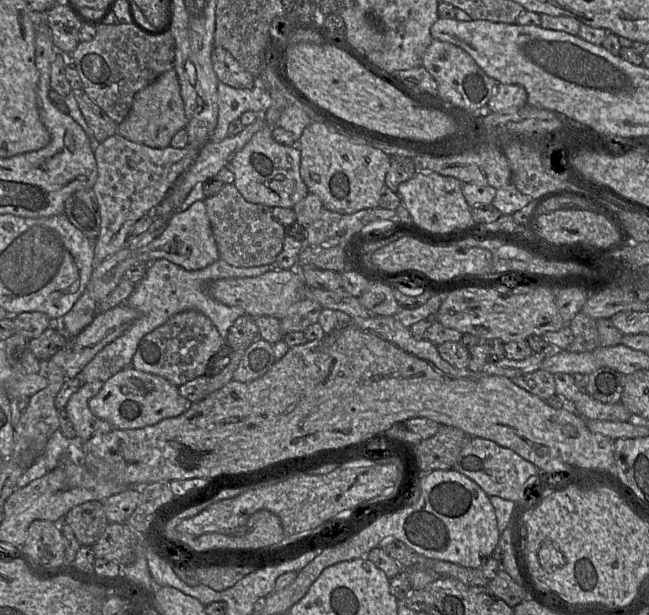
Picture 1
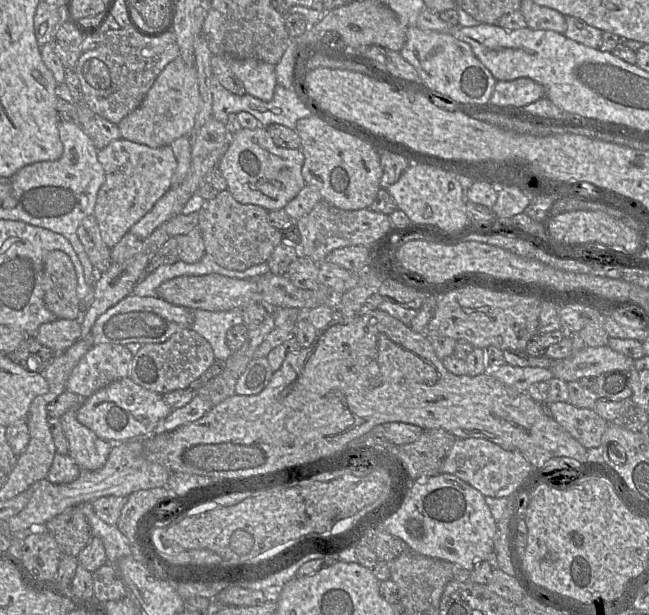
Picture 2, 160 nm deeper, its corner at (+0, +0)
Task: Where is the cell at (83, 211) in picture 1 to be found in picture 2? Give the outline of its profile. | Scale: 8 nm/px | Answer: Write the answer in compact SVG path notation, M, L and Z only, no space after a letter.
M94 214L82 219L77 234L98 275L106 272L112 264L111 248L104 243Z

